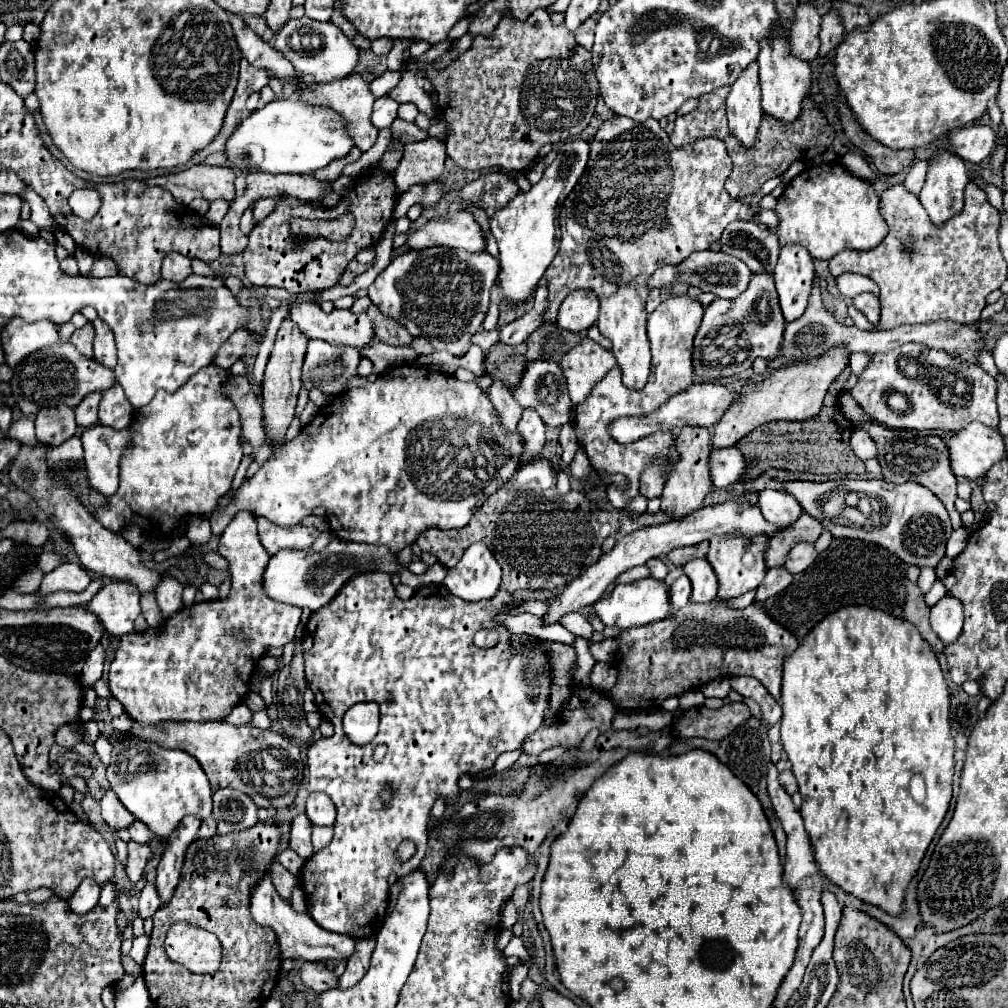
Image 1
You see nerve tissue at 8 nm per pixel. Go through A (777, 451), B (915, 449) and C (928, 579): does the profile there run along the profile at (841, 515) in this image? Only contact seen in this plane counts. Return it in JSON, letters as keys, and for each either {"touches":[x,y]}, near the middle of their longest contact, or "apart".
{"A":{"touches":[854,477]},"B":{"touches":[930,491]},"C":{"touches":[928,566]}}

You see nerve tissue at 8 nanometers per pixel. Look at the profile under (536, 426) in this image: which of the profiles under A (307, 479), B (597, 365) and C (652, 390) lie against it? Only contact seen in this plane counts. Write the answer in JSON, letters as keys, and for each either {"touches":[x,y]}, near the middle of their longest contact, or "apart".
{"A":{"touches":[519,440]},"B":"apart","C":"apart"}

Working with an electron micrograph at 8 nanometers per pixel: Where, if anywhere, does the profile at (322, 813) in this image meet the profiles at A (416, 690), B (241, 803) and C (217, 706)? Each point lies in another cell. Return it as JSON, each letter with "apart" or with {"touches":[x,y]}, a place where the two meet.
{"A":{"touches":[330,799]},"B":"apart","C":"apart"}

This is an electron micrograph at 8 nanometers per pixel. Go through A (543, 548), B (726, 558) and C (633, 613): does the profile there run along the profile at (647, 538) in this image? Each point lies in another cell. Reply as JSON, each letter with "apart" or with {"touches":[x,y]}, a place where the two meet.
{"A":{"touches":[645,527]},"B":{"touches":[741,534]},"C":{"touches":[597,599]}}

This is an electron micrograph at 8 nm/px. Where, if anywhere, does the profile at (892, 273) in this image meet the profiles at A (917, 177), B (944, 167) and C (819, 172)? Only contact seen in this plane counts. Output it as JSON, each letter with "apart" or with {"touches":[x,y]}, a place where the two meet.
{"A":{"touches":[908,190]},"B":{"touches":[948,218]},"C":{"touches":[873,247]}}

